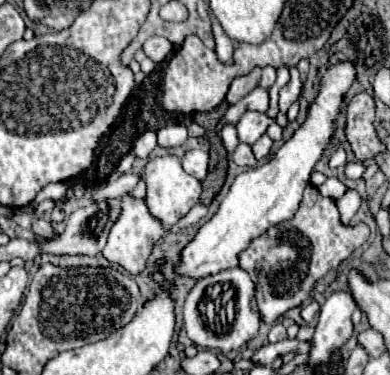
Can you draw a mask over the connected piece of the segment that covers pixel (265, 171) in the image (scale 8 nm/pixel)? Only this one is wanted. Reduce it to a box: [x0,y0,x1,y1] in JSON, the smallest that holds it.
[174,61,356,279]

